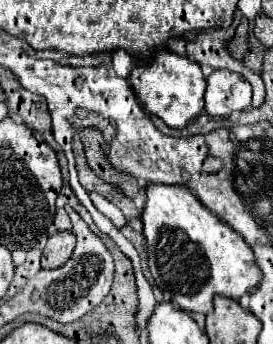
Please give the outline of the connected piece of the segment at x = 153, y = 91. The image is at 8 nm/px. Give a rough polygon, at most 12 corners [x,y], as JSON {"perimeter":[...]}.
{"perimeter":[[168,50],[128,82],[148,114],[182,130],[204,110],[206,78]]}

